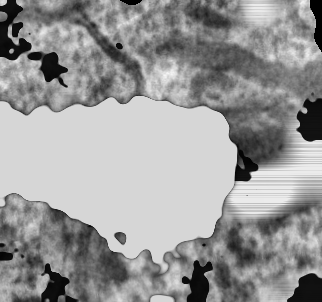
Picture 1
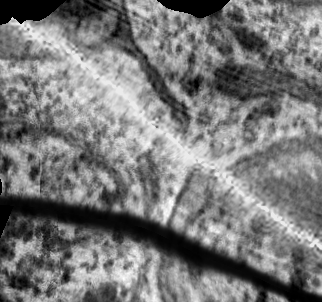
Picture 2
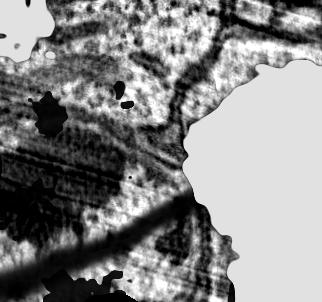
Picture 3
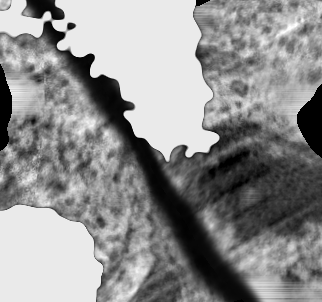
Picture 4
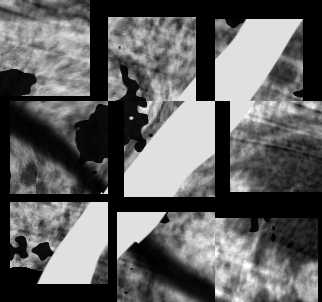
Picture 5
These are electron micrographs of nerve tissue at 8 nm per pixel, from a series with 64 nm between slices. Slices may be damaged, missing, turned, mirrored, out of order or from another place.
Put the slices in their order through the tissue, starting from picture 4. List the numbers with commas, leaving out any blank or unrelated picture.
4, 2, 1, 3, 5

